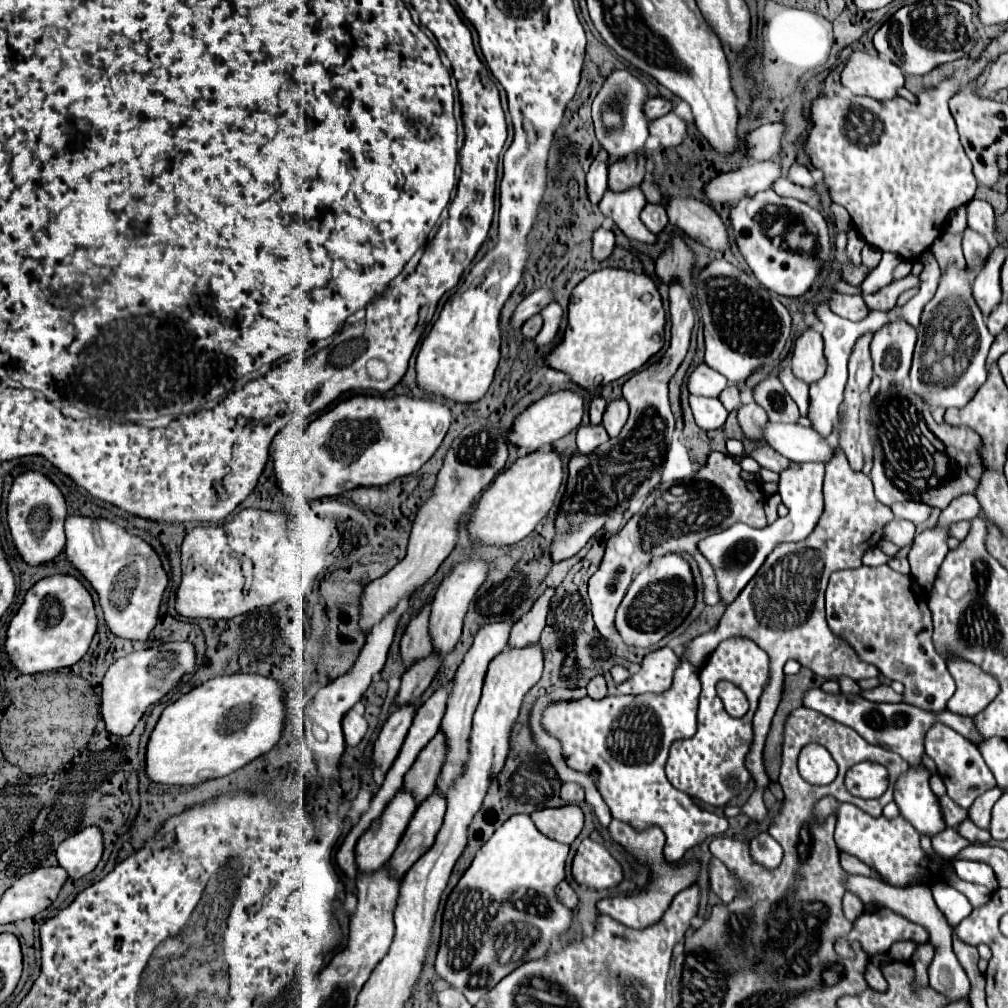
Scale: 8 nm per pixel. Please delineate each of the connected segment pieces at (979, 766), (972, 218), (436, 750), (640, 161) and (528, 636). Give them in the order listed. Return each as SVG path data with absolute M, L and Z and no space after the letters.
M934 724L928 732L926 732L926 740L924 740L924 748L926 754L936 762L938 774L944 780L946 786L946 794L960 806L960 808L970 808L972 802L984 794L986 790L994 788L994 774L990 772L990 768L986 766L980 750L976 748L976 744L972 744L970 740L966 740L962 734L954 732L952 728L944 726L944 724Z
M974 198L968 204L968 226L974 228L976 232L984 234L992 244L996 244L996 240L994 240L994 234L996 234L996 230L994 230L994 210L988 202Z
M438 732L428 742L428 746L418 754L412 768L406 772L402 788L410 788L410 792L414 792L414 800L418 800L418 804L422 800L426 800L426 796L430 796L430 792L436 790L436 780L438 780L442 764L444 764L444 754L446 754L446 740L444 740L442 732Z
M638 154L638 158L624 158L608 166L608 188L612 192L624 192L626 188L634 188L642 184L642 178L646 174L644 168L644 156Z
M546 588L546 592L534 602L534 606L514 624L508 648L524 648L540 640L540 632L546 626L546 614L550 610L550 600L556 594L556 588Z

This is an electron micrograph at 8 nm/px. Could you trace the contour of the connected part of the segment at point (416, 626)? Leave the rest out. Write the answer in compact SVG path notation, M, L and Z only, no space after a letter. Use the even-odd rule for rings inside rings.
M424 606L424 610L410 622L410 626L406 628L406 634L402 636L400 648L402 648L404 668L410 668L414 662L432 654L430 634L428 634L428 616L430 616L430 606Z

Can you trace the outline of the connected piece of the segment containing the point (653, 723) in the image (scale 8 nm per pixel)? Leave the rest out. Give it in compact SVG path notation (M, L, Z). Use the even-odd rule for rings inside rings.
M680 656L674 682L666 692L604 696L602 700L592 700L590 696L578 700L554 700L544 708L540 720L542 728L560 742L564 760L570 768L586 774L592 774L594 768L594 784L598 784L598 792L602 792L608 802L612 818L632 824L636 832L658 826L666 834L663 855L670 864L679 863L686 850L728 828L726 818L694 804L694 800L676 790L664 774L664 760L668 758L672 742L690 738L696 732L698 696L698 668L694 668L686 656Z

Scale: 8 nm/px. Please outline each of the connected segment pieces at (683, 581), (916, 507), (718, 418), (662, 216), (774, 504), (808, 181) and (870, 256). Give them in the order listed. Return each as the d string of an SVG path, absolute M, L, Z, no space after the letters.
M666 554L654 558L630 584L618 612L616 612L616 630L620 632L624 644L648 648L670 634L682 620L690 614L694 606L694 580L690 566L680 554Z
M902 502L902 504L892 504L890 506L894 518L902 518L902 520L910 520L914 524L920 524L920 522L926 522L928 516L930 516L930 510L926 504L920 504L920 502Z
M690 396L688 398L696 424L702 430L716 430L726 422L726 408L720 404L718 398L704 398L704 396Z
M646 204L644 210L640 212L640 220L654 234L660 234L668 224L668 216L666 216L666 210L662 208L662 204Z
M774 494L774 496L770 496L768 500L766 500L766 518L768 518L768 524L772 524L774 520L776 520L776 508L780 506L780 496L778 494Z
M794 164L790 166L790 172L788 172L788 178L798 184L798 186L804 186L804 188L812 188L814 186L814 178L810 174L810 170L806 166L800 166L800 164Z
M866 244L862 250L862 264L866 264L868 268L874 268L880 262L880 256L882 256L882 252L878 248L870 248Z

